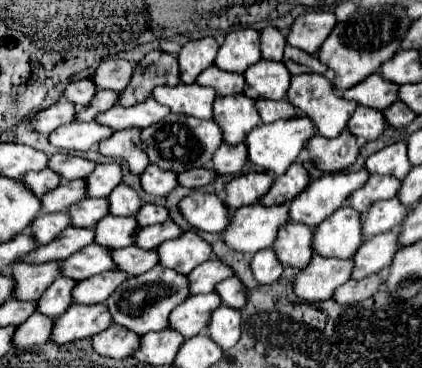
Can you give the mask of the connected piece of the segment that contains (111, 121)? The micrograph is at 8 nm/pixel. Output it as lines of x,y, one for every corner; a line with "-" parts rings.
147,98
145,102
135,104
131,108
123,108
123,106
115,104
101,116
95,116
95,122
105,124
105,126
113,128
115,132
125,130
125,128
147,128
151,124
161,122
169,112
171,112
169,108
157,104
153,98

